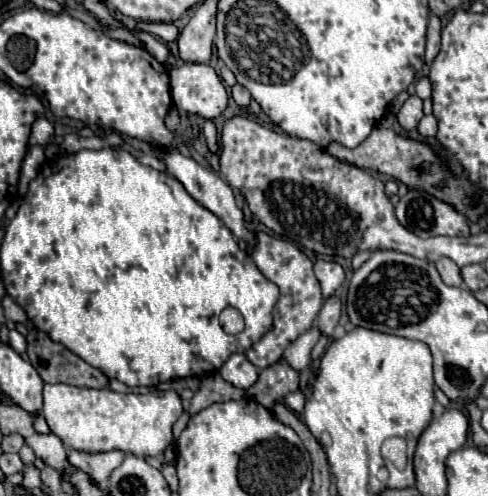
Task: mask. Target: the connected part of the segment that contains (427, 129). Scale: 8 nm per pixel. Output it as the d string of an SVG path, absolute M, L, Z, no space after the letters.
M433 114L421 118L421 122L419 122L419 132L421 132L423 136L435 136L435 134L437 134L437 120L435 120Z

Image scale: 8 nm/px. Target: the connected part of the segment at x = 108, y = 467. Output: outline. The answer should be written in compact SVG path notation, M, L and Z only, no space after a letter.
M79 450L69 452L69 462L77 466L79 470L87 472L89 476L93 476L95 480L107 480L111 472L123 462L123 458L125 454L121 450L111 450L103 454L89 454L89 452L79 452Z

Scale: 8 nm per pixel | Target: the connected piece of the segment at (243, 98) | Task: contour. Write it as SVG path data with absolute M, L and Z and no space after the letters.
M235 84L231 88L231 96L235 100L235 104L239 104L241 108L247 108L249 102L251 102L251 94L241 84Z

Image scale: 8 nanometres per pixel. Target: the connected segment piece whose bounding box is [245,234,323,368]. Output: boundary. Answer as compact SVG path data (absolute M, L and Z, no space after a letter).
M257 234L257 244L255 244L251 256L253 256L253 262L257 264L257 268L263 272L263 276L267 280L271 280L273 284L277 284L279 292L281 292L281 298L273 312L275 328L271 332L267 332L257 344L253 344L245 352L249 362L253 362L257 368L267 368L269 364L277 362L283 356L285 346L289 346L297 336L301 336L303 332L307 332L313 326L313 320L315 320L317 312L321 310L323 296L321 296L319 282L313 274L313 262L307 258L305 252L301 252L291 242L279 240L269 234Z

